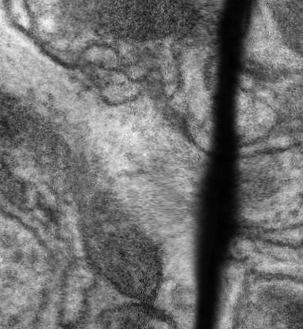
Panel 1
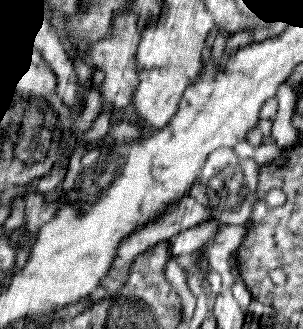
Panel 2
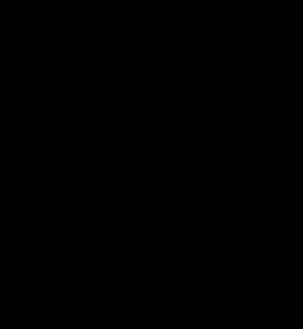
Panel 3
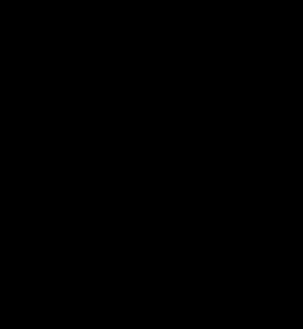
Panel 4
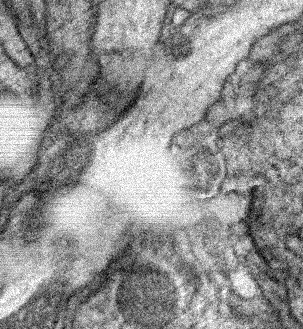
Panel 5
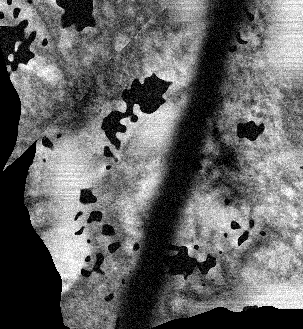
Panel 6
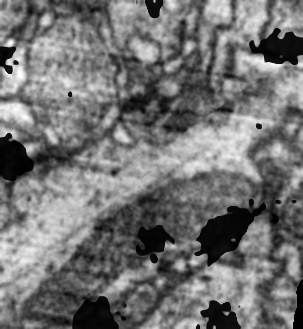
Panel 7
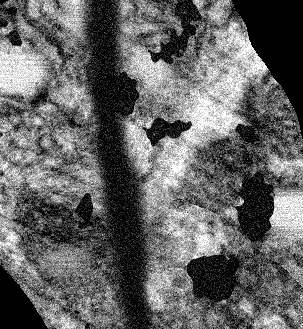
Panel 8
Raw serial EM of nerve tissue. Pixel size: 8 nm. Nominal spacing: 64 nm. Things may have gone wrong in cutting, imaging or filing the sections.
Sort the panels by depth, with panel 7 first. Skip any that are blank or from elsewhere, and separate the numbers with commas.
7, 1, 8, 6, 5, 2

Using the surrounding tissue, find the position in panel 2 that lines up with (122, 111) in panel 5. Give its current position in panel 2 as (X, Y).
(158, 127)

